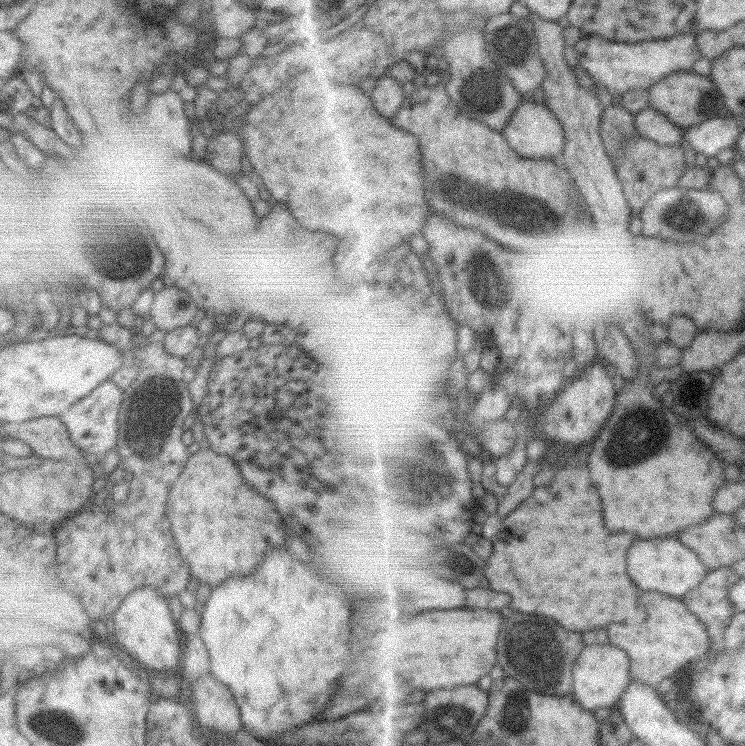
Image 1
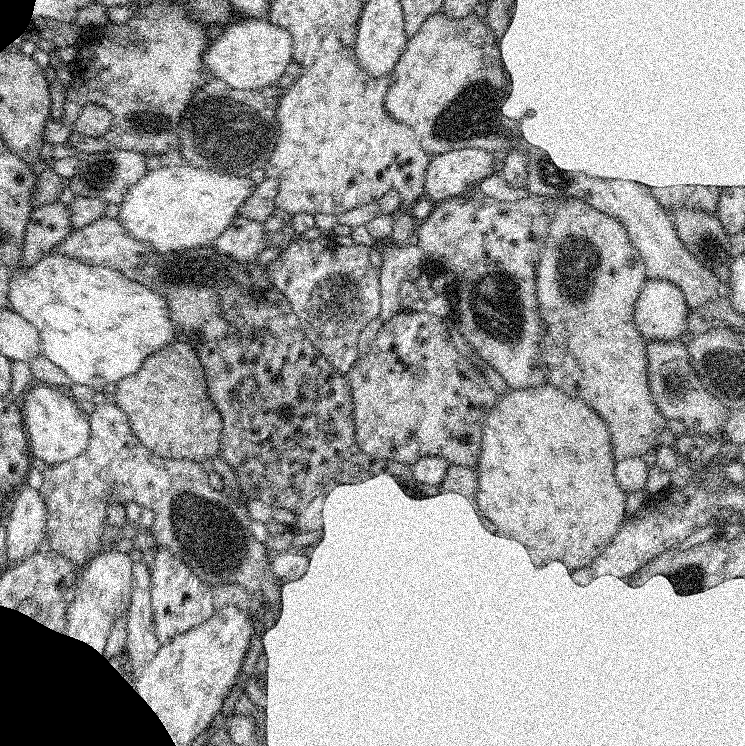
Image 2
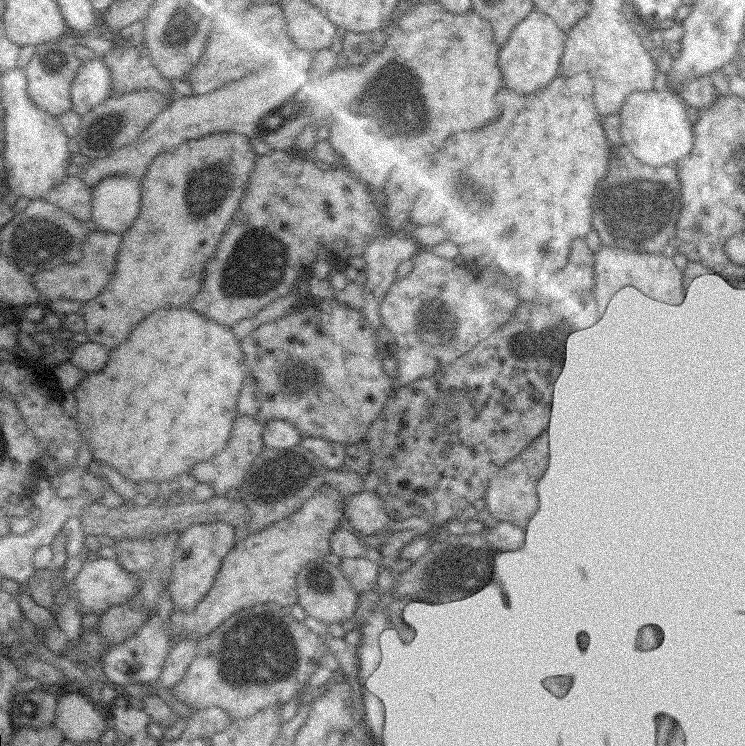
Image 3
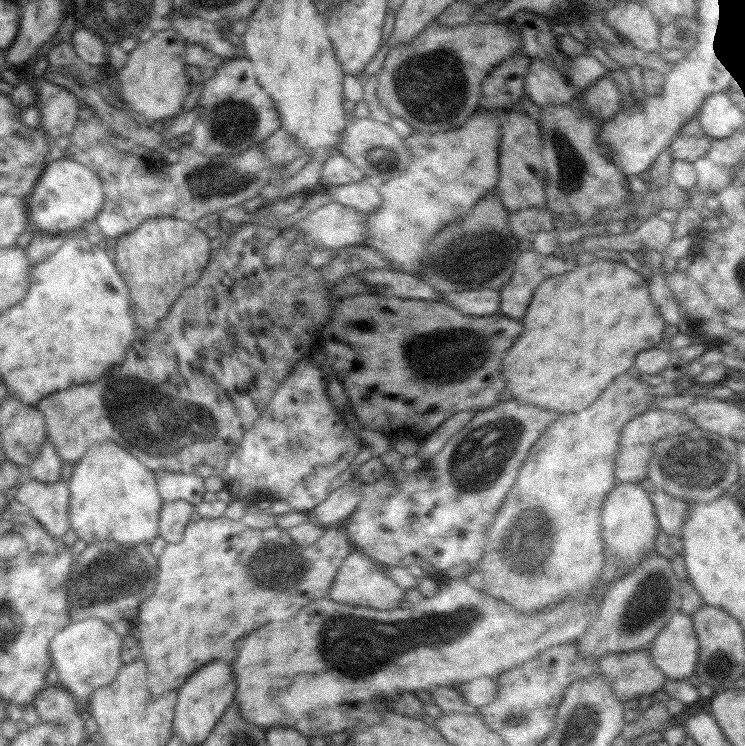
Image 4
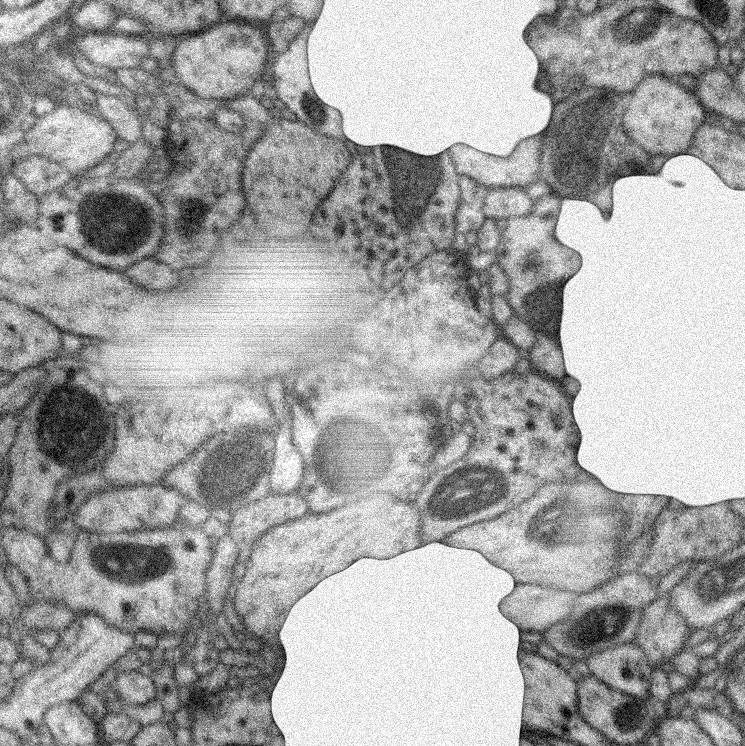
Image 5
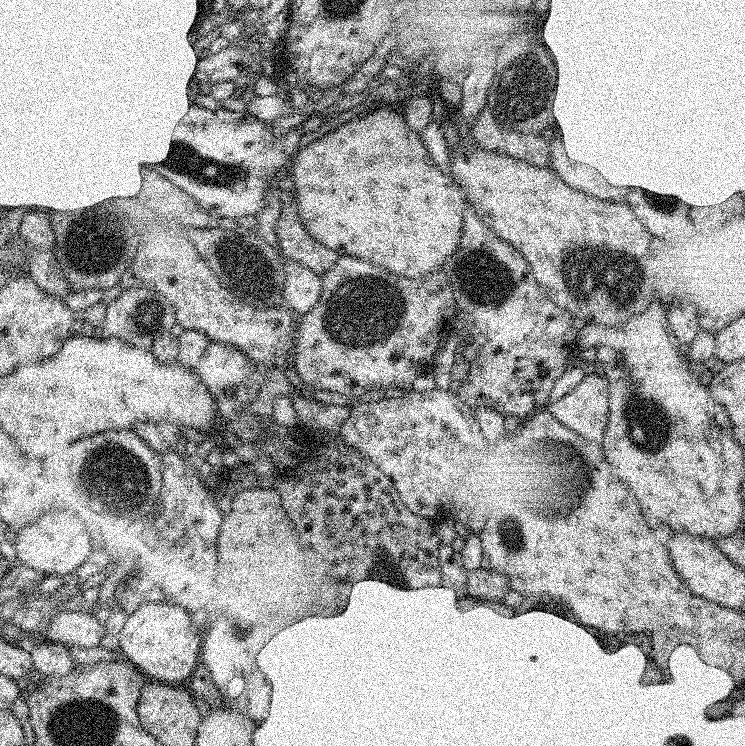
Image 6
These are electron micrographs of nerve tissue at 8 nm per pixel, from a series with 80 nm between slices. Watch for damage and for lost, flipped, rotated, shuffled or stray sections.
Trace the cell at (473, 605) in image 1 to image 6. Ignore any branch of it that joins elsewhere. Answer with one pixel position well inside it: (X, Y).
(482, 584)

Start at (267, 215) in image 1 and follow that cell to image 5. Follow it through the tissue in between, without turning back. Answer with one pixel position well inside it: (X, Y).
(247, 524)

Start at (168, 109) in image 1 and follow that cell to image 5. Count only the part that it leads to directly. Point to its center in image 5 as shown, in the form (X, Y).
(82, 653)

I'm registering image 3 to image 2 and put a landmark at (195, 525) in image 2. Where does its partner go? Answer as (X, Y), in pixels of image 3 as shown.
(472, 577)

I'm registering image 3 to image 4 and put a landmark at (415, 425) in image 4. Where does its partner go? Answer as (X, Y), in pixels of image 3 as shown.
(321, 310)

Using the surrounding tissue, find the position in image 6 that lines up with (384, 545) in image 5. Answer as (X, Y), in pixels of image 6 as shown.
(423, 216)

